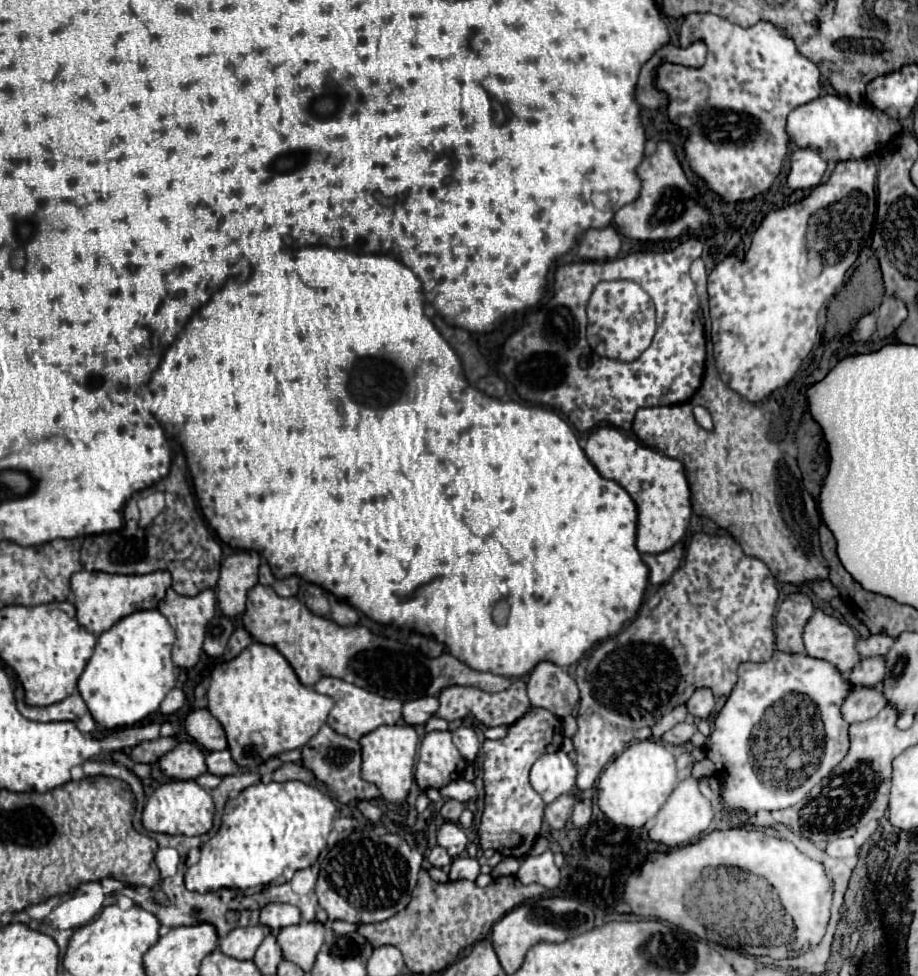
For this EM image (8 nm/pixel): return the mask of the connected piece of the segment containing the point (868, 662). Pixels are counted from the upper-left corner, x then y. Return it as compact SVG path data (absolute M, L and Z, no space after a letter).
M871 657L863 659L855 669L847 675L847 681L853 687L877 687L885 677L885 659L883 657Z

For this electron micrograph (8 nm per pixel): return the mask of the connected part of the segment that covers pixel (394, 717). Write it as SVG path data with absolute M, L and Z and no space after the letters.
M321 677L313 689L321 695L329 695L331 699L335 699L335 705L327 717L327 725L331 725L331 729L335 729L339 735L351 737L355 741L361 739L363 735L371 733L373 729L381 727L381 725L397 725L401 719L401 701L379 697L377 693L371 693L363 687L345 683L343 679Z

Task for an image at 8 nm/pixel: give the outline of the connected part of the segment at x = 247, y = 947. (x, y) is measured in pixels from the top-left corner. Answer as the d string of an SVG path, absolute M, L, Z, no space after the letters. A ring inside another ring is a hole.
M235 927L227 937L219 941L219 947L225 955L233 959L253 959L257 947L265 939L263 927Z

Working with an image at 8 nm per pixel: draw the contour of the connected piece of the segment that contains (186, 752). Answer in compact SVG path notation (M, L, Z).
M181 741L175 749L159 759L159 769L165 777L197 779L207 771L205 751L193 741Z

